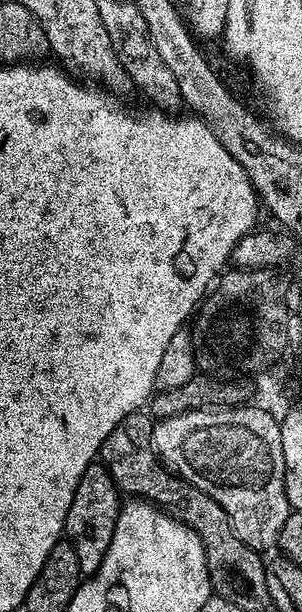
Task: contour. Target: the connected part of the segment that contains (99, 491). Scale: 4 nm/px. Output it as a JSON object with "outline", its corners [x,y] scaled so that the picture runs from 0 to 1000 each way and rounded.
{"outline":[[[338,758],[291,761],[272,784],[258,784],[258,797],[232,824],[232,837],[219,837],[219,856],[212,858],[219,884],[238,891],[258,908],[268,940],[318,938],[338,915],[351,915],[364,882],[377,882],[377,856],[391,856],[401,825],[404,809],[387,801],[384,788],[354,765]]]}

